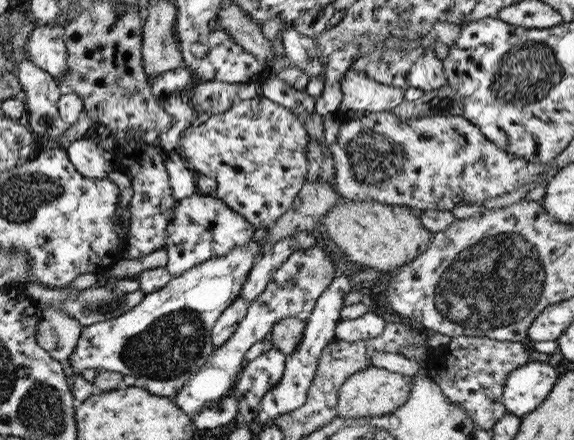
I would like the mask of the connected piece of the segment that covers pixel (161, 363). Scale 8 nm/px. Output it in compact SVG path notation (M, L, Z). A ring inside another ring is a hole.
M269 228L253 229L251 243L235 247L235 250L230 250L219 258L201 262L177 278L172 277L170 282L167 282L159 290L144 293L143 298L133 308L125 311L125 314L83 326L76 346L65 360L69 366L69 372L71 372L69 376L72 376L69 379L81 375L88 368L94 368L97 372L108 370L109 372L118 372L122 376L132 376L135 378L133 386L144 388L157 396L171 398L177 394L189 376L198 371L210 352L214 350L211 340L209 340L212 326L219 313L240 294L247 272L263 254L261 242L263 242L267 230Z

